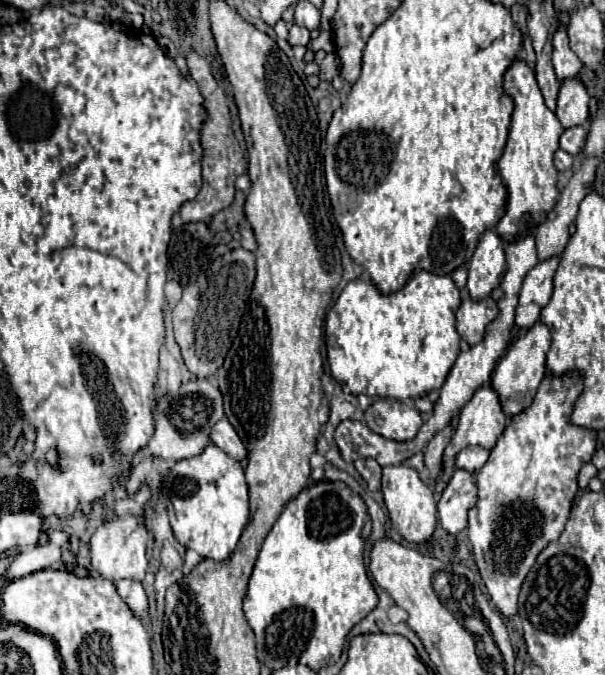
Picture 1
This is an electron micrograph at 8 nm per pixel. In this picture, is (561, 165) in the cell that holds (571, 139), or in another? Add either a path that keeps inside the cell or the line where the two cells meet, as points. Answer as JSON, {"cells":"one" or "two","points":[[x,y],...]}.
{"cells":"two","points":[[559,148],[566,151],[566,153],[569,153],[570,155],[576,157]]}

